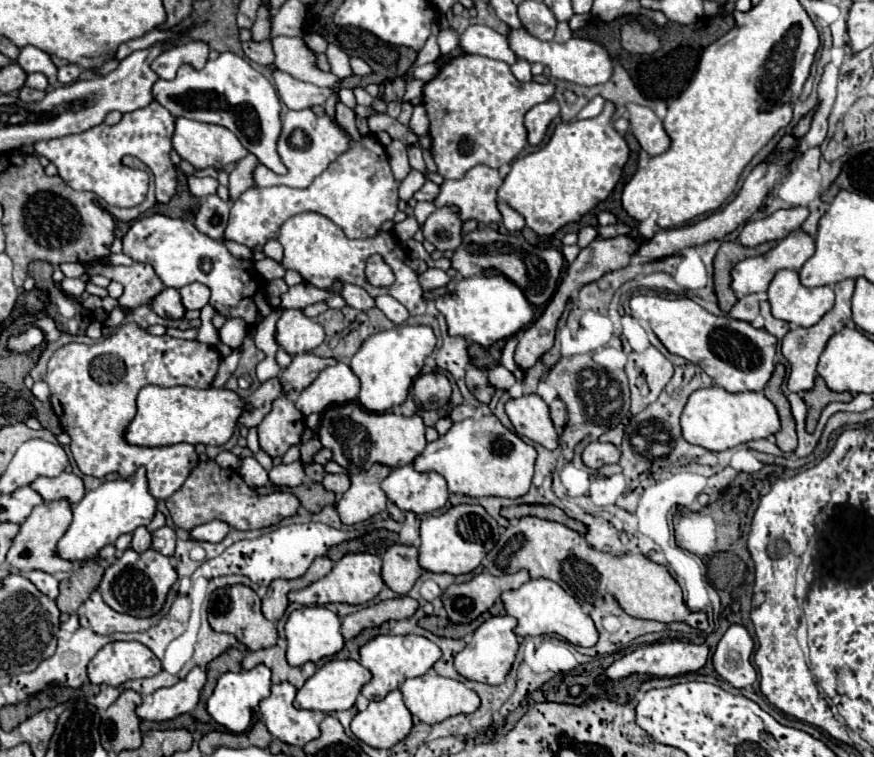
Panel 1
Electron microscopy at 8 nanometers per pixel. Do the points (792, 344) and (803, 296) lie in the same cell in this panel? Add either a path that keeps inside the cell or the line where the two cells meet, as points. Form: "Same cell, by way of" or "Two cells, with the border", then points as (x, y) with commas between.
Two cells, with the border (791, 327), (812, 327), (821, 320), (821, 317), (823, 317), (825, 313), (831, 311), (836, 297), (832, 286)

